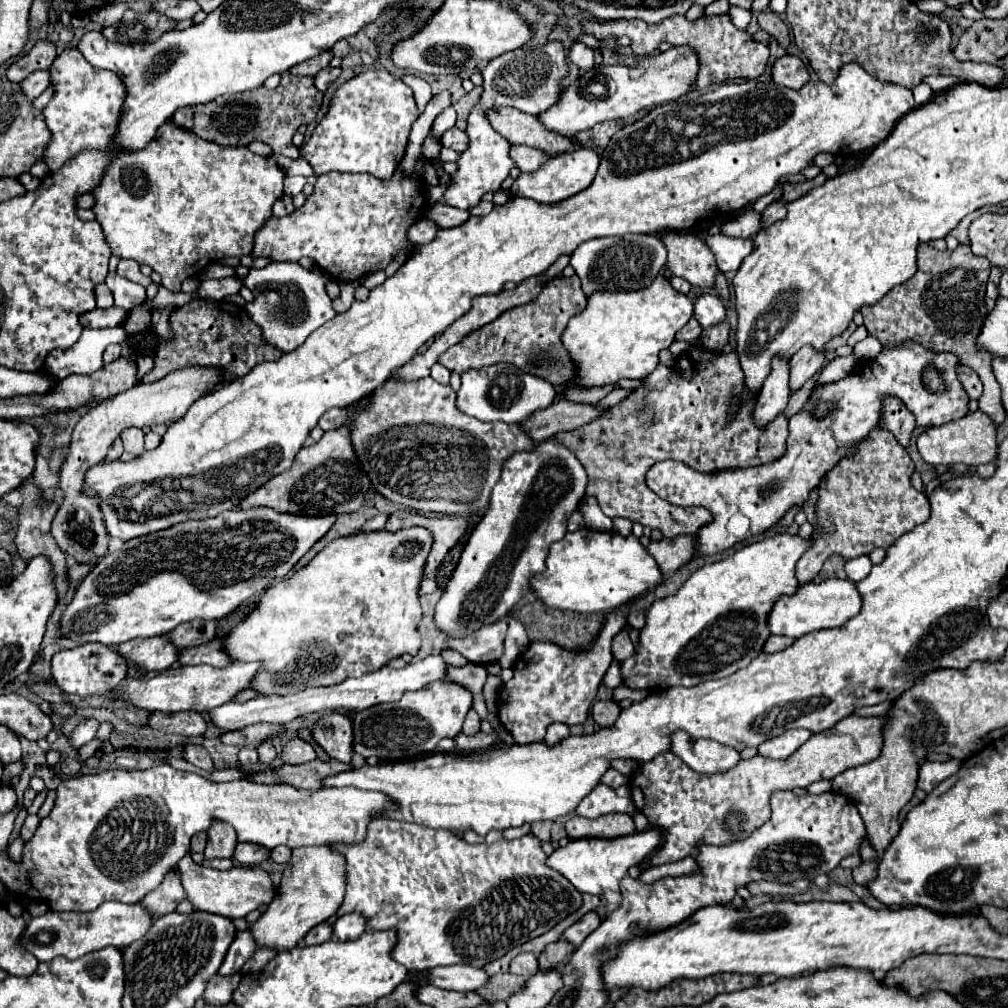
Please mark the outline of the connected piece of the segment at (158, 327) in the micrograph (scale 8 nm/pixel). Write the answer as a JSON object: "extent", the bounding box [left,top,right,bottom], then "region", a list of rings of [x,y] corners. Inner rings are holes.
{"extent":[152,308,172,340],"region":[[[170,308],[158,310],[152,314],[152,328],[164,340],[171,340],[172,338],[172,331],[168,328],[168,312],[170,312]]]}

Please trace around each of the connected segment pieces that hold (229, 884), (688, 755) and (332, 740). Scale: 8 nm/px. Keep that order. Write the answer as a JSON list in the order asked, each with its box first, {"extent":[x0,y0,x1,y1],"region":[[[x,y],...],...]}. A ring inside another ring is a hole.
[{"extent":[178,854,276,920],"region":[[[186,854],[178,862],[178,870],[182,876],[182,886],[186,890],[186,896],[196,910],[220,914],[220,916],[226,916],[232,920],[244,918],[248,912],[256,910],[262,904],[270,904],[270,900],[276,894],[276,888],[272,886],[270,876],[260,868],[244,868],[242,866],[242,868],[232,868],[228,872],[222,872],[216,868],[206,868],[206,866],[194,864],[190,854]]]},{"extent":[670,734,740,774],"region":[[[674,734],[674,748],[670,748],[670,752],[678,754],[692,770],[704,774],[730,770],[740,760],[740,754],[736,750],[718,746],[718,742],[702,740],[690,746],[690,738],[686,738],[686,734]]]},{"extent":[312,712,354,764],"region":[[[340,712],[322,716],[316,722],[312,734],[314,734],[316,742],[328,752],[330,758],[350,764],[350,758],[354,754],[354,750],[352,750],[354,732],[352,732],[352,722],[348,716],[344,716]]]}]

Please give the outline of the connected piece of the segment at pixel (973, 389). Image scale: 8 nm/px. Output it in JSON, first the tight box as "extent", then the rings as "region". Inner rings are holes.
{"extent":[956,364,982,400],"region":[[[958,364],[958,366],[956,366],[956,374],[958,374],[958,380],[962,382],[966,394],[968,394],[970,398],[978,400],[978,398],[982,396],[982,382],[980,382],[978,374],[976,374],[972,368],[964,366],[964,364]]]}

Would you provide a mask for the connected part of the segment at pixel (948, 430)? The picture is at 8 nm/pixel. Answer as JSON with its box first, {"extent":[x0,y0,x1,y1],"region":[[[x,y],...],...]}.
{"extent":[916,412,996,466],"region":[[[972,412],[966,414],[960,420],[942,424],[942,426],[930,426],[922,434],[916,436],[916,448],[922,456],[924,462],[938,466],[938,464],[968,464],[968,466],[978,466],[986,462],[996,460],[996,426],[990,424],[990,418],[986,414]]]}

